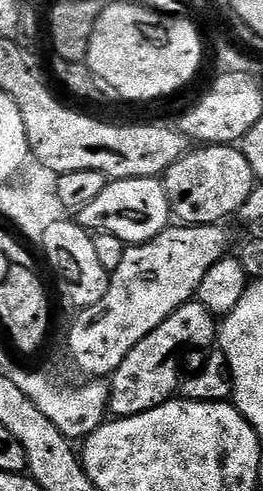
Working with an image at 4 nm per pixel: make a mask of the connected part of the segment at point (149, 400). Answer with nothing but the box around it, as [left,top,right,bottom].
[110,300,217,418]

